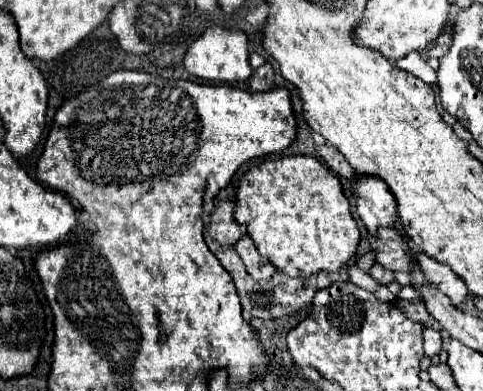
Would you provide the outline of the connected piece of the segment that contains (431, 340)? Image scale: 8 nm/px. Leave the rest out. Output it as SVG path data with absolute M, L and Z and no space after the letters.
M424 329L424 353L428 357L436 357L442 349L442 339L440 333L434 329Z

